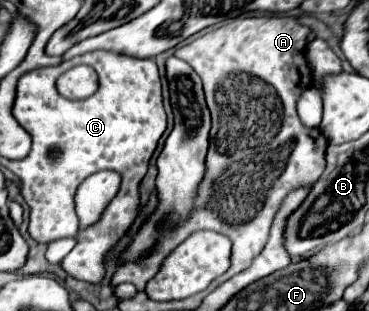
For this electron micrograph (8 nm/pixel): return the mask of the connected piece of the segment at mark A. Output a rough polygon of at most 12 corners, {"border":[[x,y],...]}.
{"border":[[246,17],[174,55],[212,113],[194,215],[110,281],[144,291],[194,231],[264,249],[328,139],[302,125],[310,29]]}

